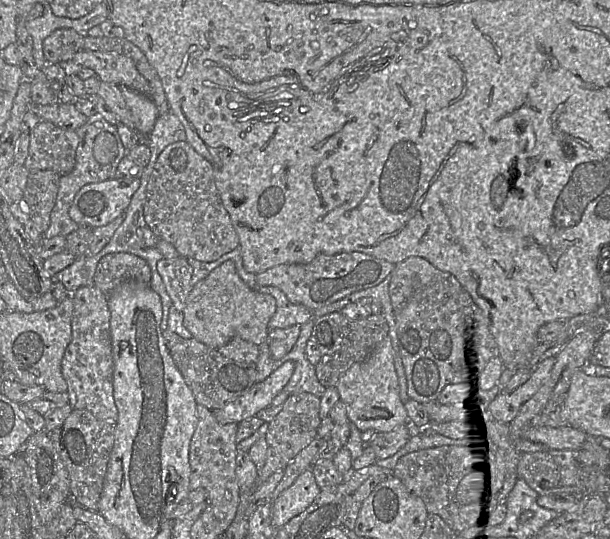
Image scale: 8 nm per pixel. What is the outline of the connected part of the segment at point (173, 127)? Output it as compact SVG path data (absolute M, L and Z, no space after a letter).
M171 111L159 114L153 131L146 139L150 149L148 164L155 164L159 154L165 147L179 141L186 141L185 129L179 118Z

